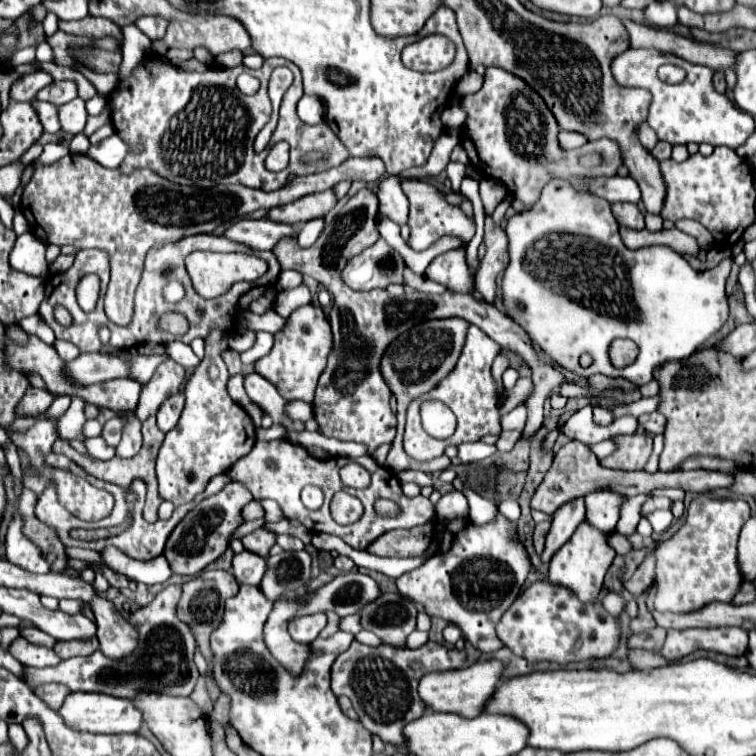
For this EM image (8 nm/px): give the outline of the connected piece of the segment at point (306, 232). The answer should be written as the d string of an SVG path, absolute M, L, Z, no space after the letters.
M317 218L304 223L299 235L297 236L299 247L309 248L312 246L320 236L320 232L322 232L323 229L324 218Z

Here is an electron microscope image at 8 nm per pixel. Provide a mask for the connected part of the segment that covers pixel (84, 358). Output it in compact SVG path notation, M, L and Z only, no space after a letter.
M81 354L79 358L67 362L67 372L75 376L75 382L89 386L95 382L131 378L131 364L107 354Z

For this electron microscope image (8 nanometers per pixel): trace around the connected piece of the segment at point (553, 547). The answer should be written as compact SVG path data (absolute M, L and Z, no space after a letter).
M575 500L575 502L567 502L567 506L561 506L555 514L553 514L553 522L551 522L551 530L547 534L545 540L545 550L541 554L541 562L547 564L551 560L551 556L573 536L573 532L577 530L577 526L585 520L585 506L583 500Z

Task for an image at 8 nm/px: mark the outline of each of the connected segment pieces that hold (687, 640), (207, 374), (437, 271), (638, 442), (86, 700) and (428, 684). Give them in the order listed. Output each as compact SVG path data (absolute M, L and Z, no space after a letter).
M687 628L667 630L667 638L659 656L677 662L695 650L715 650L727 656L741 656L747 652L747 632L743 628Z
M211 328L205 338L205 358L195 368L193 376L185 384L185 406L177 426L165 434L157 456L157 480L159 496L171 502L175 508L193 502L197 494L203 494L207 482L251 452L255 444L255 426L247 412L231 400L227 394L227 368L221 360L221 352L229 348L229 330Z
M449 250L439 254L427 268L427 278L443 284L449 292L469 294L473 290L473 276L465 266L465 250Z
M649 434L615 436L615 452L601 460L601 466L613 470L643 470L647 454L651 454L653 438Z
M73 692L67 696L65 704L61 706L59 714L69 726L75 728L89 728L95 734L133 734L139 732L143 726L141 710L127 698L115 698L107 694L91 694L91 692Z
M491 658L491 660L479 660L461 670L431 672L421 678L419 696L435 712L453 712L453 714L463 714L463 716L473 718L473 716L479 716L485 712L487 702L493 698L493 694L499 686L503 670L505 670L505 662Z

